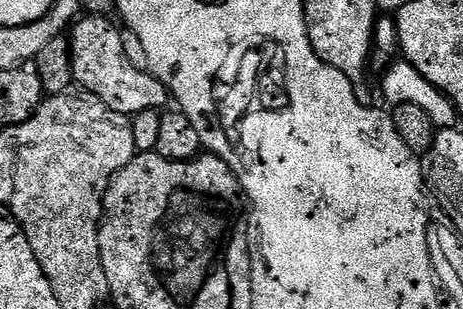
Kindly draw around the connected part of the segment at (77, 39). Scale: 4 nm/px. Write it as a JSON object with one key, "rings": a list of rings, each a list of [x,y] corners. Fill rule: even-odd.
{"rings":[[[84,16],[70,34],[72,43],[72,76],[81,91],[98,96],[111,110],[135,116],[143,110],[163,111],[170,102],[166,87],[150,72],[134,68],[126,56],[122,30],[108,16]]]}

